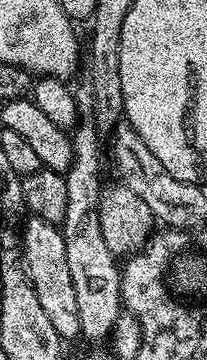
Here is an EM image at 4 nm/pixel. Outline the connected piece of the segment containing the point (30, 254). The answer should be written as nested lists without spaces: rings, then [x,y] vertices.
[[[34,216],[28,217],[22,226],[22,247],[23,260],[27,267],[28,276],[30,276],[33,288],[36,289],[38,302],[45,313],[49,316],[49,321],[53,328],[59,333],[63,340],[68,338],[80,337],[79,317],[77,316],[77,291],[73,288],[73,276],[69,276],[69,260],[65,256],[65,240],[63,239],[62,229],[56,223],[47,222],[44,218]]]

